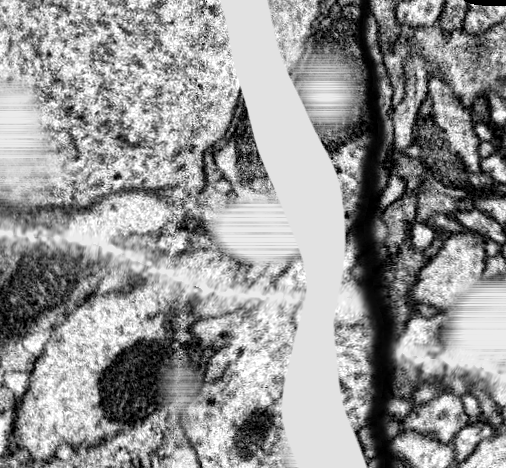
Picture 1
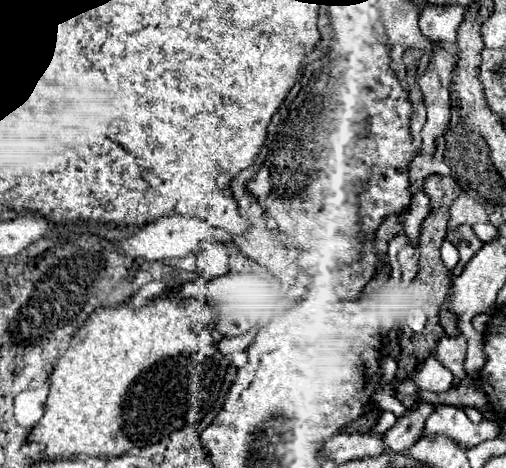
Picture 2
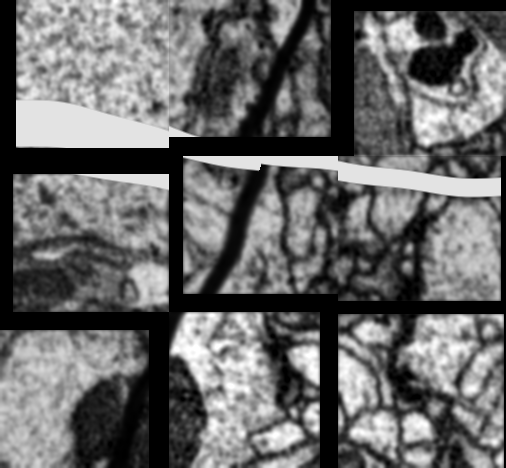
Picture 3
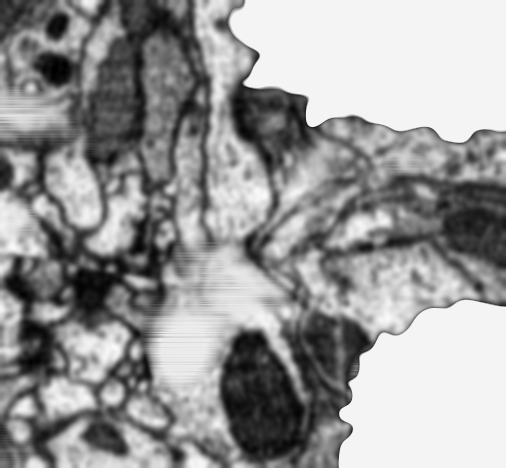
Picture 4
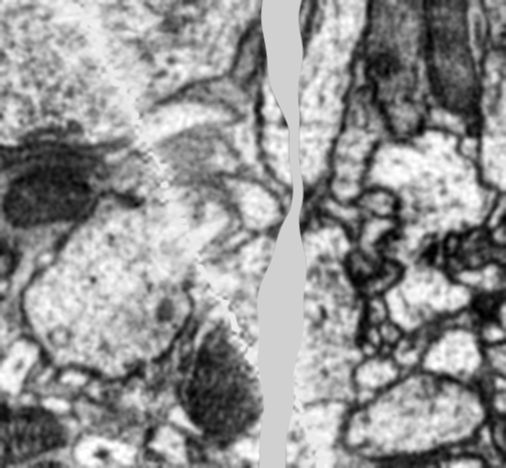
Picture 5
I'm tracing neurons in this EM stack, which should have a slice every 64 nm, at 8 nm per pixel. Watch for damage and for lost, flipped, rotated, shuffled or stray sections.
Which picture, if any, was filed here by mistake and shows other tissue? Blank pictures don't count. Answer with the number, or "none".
none

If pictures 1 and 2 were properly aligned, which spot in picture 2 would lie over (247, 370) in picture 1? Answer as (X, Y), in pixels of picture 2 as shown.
(260, 393)

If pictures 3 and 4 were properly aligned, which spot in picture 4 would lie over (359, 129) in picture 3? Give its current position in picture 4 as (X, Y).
(131, 130)

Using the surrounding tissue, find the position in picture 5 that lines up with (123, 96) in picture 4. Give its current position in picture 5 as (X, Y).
(442, 61)

